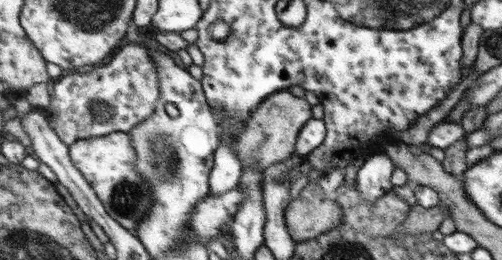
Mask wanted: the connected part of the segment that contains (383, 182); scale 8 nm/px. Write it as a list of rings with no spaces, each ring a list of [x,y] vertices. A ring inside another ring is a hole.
[[[384,153],[367,158],[356,177],[362,197],[370,202],[376,202],[383,197],[382,195],[393,190],[391,177],[395,168],[396,165]]]

